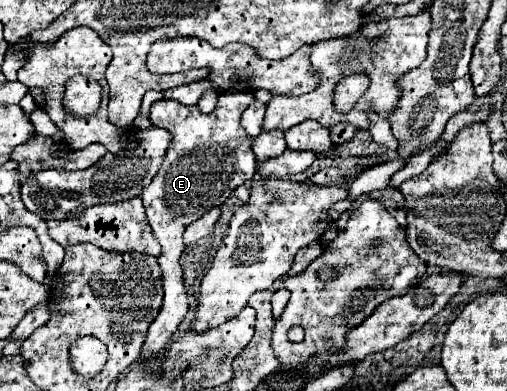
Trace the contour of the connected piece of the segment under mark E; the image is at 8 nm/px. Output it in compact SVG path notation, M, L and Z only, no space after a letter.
M221 92L215 110L209 112L209 114L203 114L199 110L199 106L183 106L183 104L179 104L175 100L159 100L159 102L153 102L151 104L149 118L151 118L153 126L171 132L171 144L169 144L169 148L165 152L165 158L161 162L159 172L153 176L151 184L141 194L143 204L145 204L145 210L147 210L149 226L151 226L153 234L155 234L155 238L161 244L161 256L157 260L159 260L159 266L161 266L161 272L163 272L163 290L165 290L165 298L163 298L163 306L159 310L159 316L151 324L151 328L147 332L147 340L145 340L145 344L141 348L143 362L153 360L153 358L159 360L159 362L163 360L167 342L171 340L171 336L175 334L177 326L183 322L183 318L185 318L185 314L189 310L187 292L183 288L183 270L181 270L181 264L179 264L179 256L181 256L181 252L185 248L183 238L181 238L183 230L193 220L197 220L205 212L209 212L211 208L221 206L241 184L253 180L253 176L257 172L257 160L255 160L253 150L251 150L251 142L253 140L247 136L247 132L243 132L243 126L239 122L243 110L253 100L255 100L255 96L251 92Z

